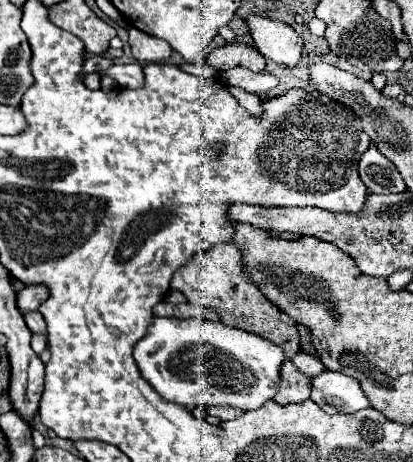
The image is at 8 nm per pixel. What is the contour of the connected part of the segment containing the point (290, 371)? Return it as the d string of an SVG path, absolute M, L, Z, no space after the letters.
M284 360L280 368L280 388L272 400L282 406L292 402L302 402L310 398L310 382L312 378L300 374L300 370L290 360Z

